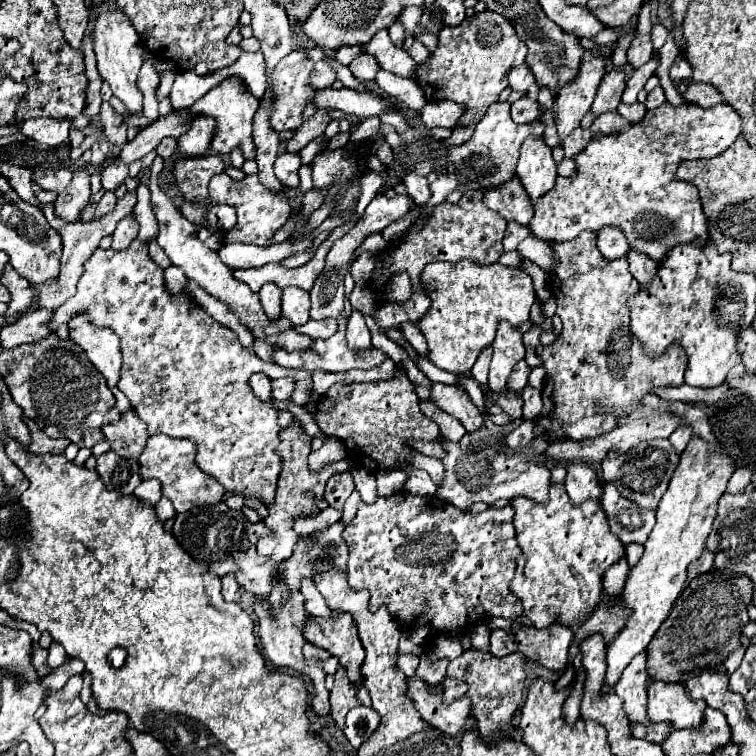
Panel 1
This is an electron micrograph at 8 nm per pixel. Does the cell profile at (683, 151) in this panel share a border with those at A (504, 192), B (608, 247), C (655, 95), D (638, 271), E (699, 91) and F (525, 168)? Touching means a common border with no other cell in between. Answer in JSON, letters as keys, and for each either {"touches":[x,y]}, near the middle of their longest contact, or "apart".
{"A":{"touches":[533,212]},"B":{"touches":[620,229]},"C":{"touches":[656,107]},"D":{"touches":[645,253]},"E":{"touches":[702,106]},"F":{"touches":[547,191]}}

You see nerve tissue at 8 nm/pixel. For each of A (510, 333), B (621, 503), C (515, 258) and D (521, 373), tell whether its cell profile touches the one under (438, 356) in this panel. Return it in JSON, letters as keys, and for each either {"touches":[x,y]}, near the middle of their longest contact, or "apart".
{"A":{"touches":[497,327]},"B":"apart","C":{"touches":[508,265]},"D":"apart"}

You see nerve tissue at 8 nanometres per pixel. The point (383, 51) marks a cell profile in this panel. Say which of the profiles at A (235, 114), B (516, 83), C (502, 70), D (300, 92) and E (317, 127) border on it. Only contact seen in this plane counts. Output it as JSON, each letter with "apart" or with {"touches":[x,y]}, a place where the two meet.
{"A":"apart","B":"apart","C":{"touches":[414,70]},"D":"apart","E":"apart"}

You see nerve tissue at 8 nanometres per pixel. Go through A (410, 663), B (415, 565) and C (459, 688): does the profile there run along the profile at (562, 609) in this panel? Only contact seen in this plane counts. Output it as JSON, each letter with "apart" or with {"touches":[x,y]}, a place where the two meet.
{"A":"apart","B":{"touches":[518,562]},"C":"apart"}

